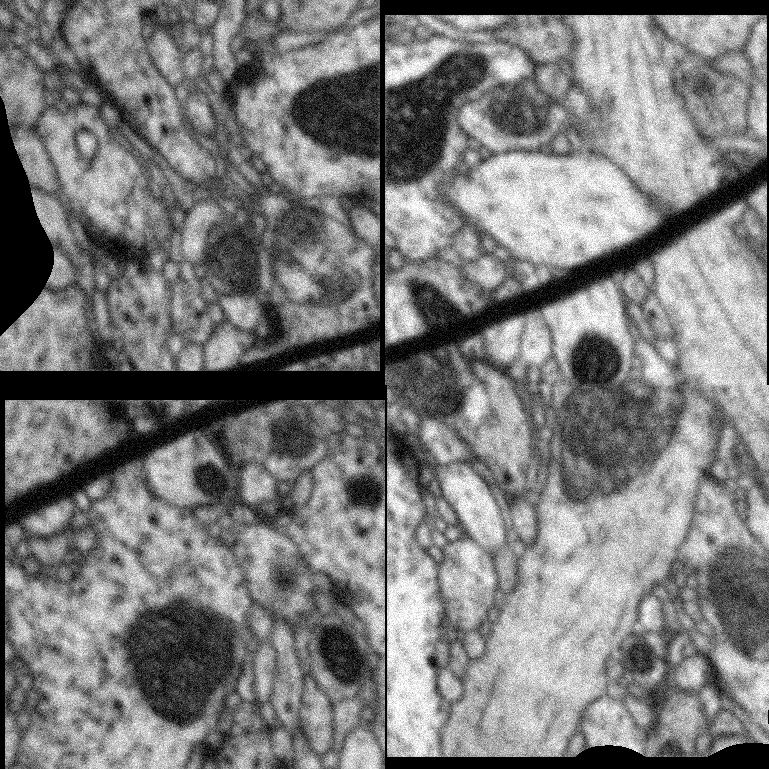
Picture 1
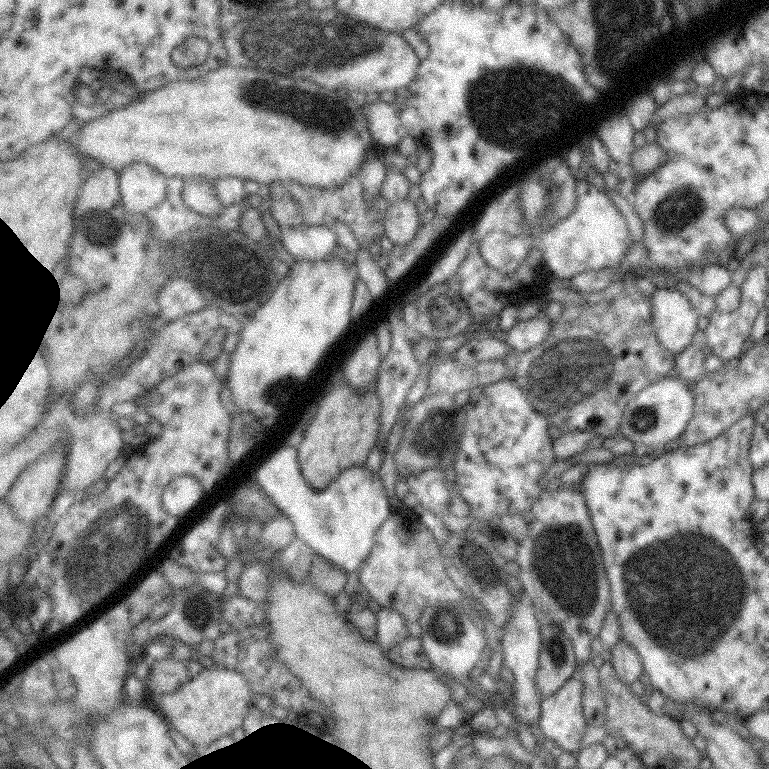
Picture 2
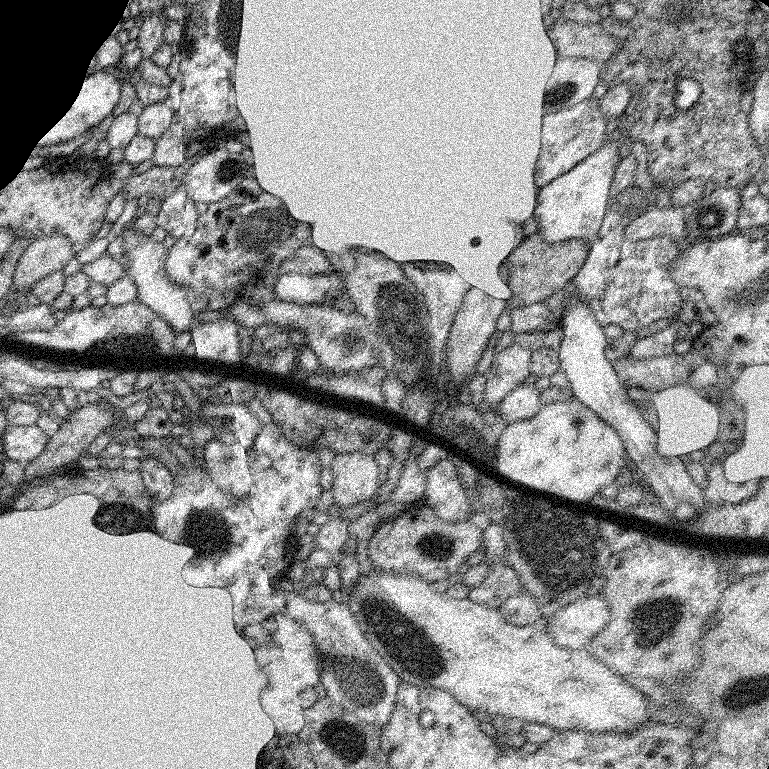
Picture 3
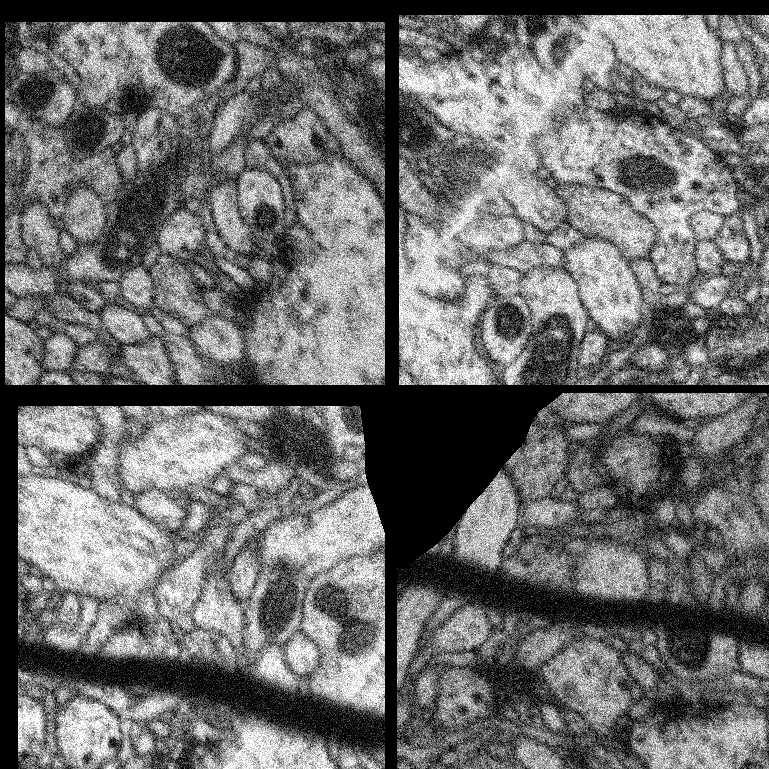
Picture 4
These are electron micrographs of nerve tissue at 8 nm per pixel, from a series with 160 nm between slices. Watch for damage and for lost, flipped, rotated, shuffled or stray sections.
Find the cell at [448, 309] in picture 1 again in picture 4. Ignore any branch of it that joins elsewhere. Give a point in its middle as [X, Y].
[85, 735]

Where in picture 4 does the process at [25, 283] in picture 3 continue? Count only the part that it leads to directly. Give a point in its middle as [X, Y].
[84, 214]

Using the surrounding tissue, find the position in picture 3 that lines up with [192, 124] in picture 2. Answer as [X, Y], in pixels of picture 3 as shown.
[462, 656]

